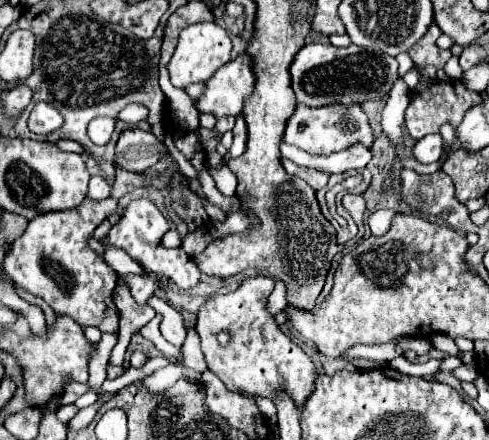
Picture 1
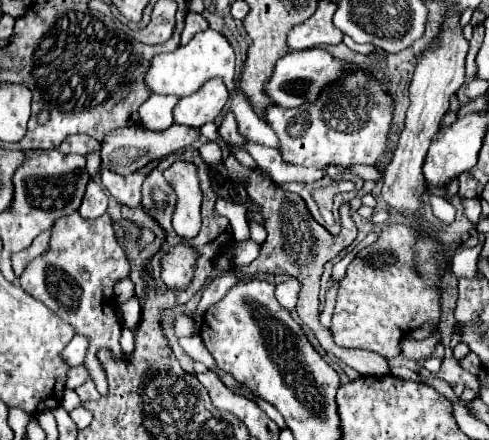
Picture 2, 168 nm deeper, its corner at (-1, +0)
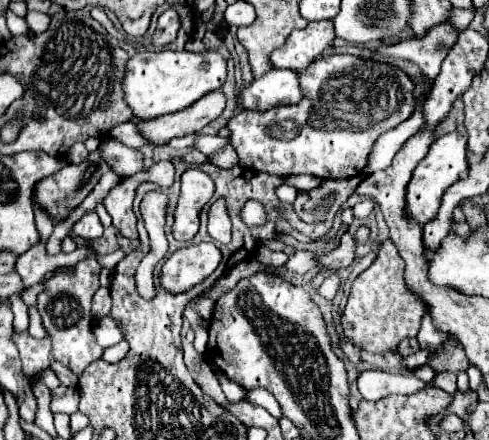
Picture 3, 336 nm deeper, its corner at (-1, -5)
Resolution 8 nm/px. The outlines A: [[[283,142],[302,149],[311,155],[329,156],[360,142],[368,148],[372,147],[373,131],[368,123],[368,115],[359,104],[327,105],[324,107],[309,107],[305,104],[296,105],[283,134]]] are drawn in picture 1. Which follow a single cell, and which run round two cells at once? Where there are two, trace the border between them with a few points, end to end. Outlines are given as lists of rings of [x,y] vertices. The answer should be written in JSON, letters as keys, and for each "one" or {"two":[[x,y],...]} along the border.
{"A":"one"}

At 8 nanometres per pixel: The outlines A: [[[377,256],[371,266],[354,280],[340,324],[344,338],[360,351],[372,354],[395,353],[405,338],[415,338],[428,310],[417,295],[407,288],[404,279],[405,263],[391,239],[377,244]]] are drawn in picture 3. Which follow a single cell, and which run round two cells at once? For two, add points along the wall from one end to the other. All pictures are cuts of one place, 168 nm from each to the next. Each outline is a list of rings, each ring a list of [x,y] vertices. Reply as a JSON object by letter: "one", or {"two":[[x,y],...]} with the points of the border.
{"A":"one"}

